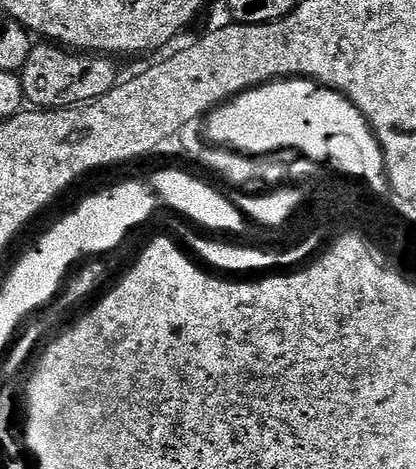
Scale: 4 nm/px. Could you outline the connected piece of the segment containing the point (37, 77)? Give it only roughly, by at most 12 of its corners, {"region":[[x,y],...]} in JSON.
{"region":[[52,42],[18,72],[40,110],[83,106],[116,87],[104,54]]}

